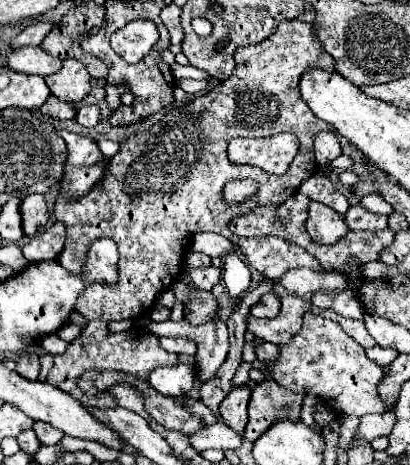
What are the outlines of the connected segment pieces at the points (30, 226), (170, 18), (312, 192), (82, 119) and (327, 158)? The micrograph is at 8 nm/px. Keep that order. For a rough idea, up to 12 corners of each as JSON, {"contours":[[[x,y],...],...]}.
{"contours":[[[41,194],[21,202],[21,228],[35,236],[47,224],[49,210]],[[175,4],[161,10],[161,22],[167,26],[171,44],[181,44],[179,24],[181,8]],[[315,174],[299,186],[311,200],[339,214],[349,210],[347,198],[327,174]],[[81,106],[75,120],[95,126],[101,120],[99,106]],[[335,130],[319,132],[313,148],[317,164],[341,156]]]}

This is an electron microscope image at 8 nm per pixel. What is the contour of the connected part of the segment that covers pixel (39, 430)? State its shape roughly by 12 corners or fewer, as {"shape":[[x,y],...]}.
{"shape":[[35,422],[37,438],[45,446],[59,444],[65,436],[59,428]]}

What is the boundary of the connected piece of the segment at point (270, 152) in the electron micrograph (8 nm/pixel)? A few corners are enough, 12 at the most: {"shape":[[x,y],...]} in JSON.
{"shape":[[293,134],[235,138],[229,160],[285,174],[299,152]]}

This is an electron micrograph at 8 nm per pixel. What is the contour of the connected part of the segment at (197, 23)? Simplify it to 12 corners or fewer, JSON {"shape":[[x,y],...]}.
{"shape":[[206,18],[192,20],[193,30],[200,37],[208,37],[213,25]]}

